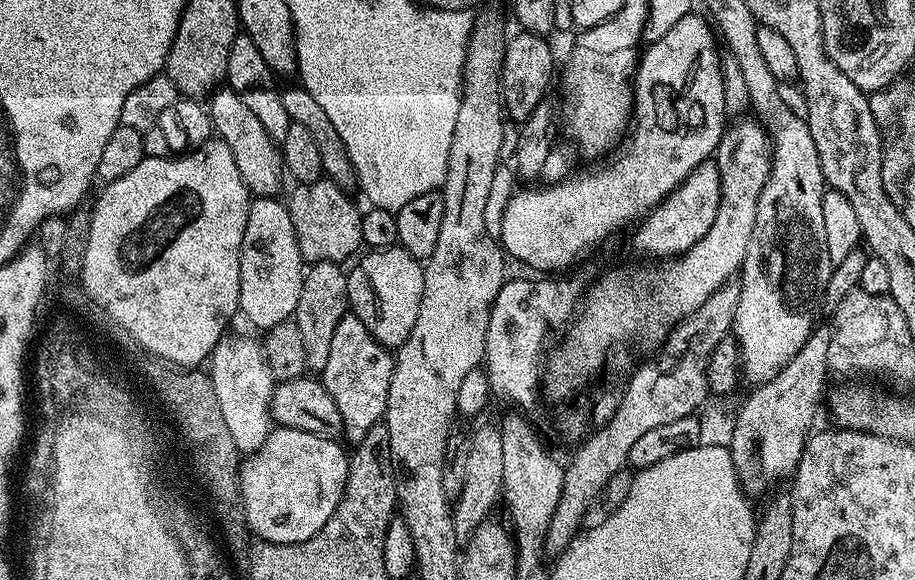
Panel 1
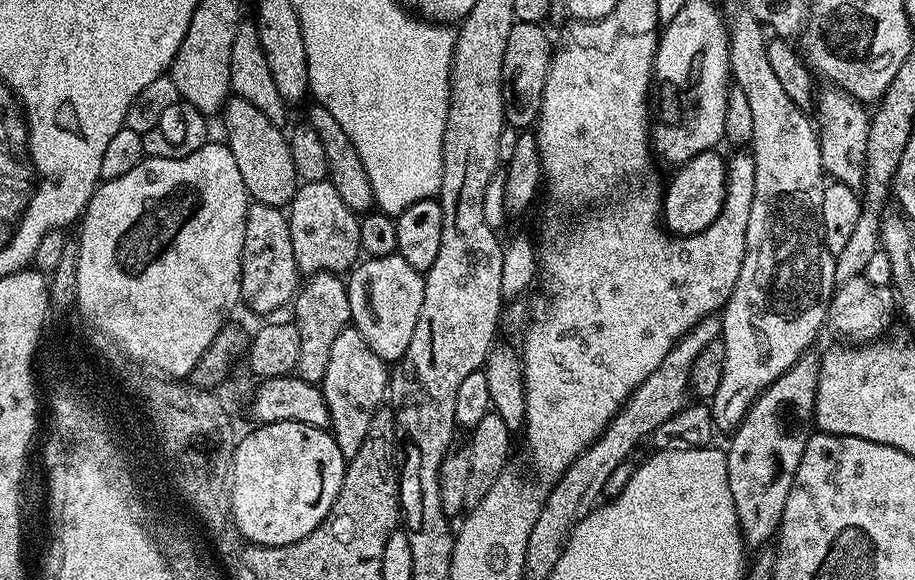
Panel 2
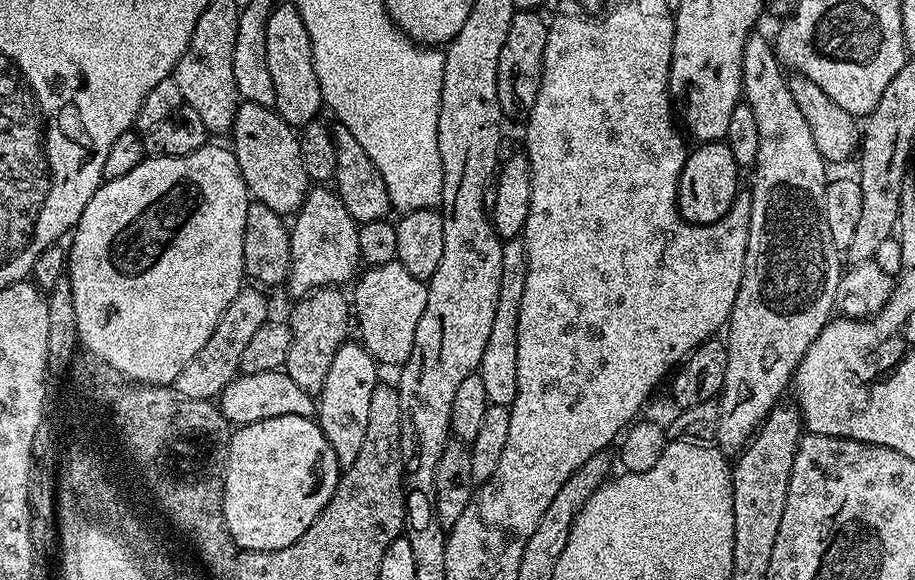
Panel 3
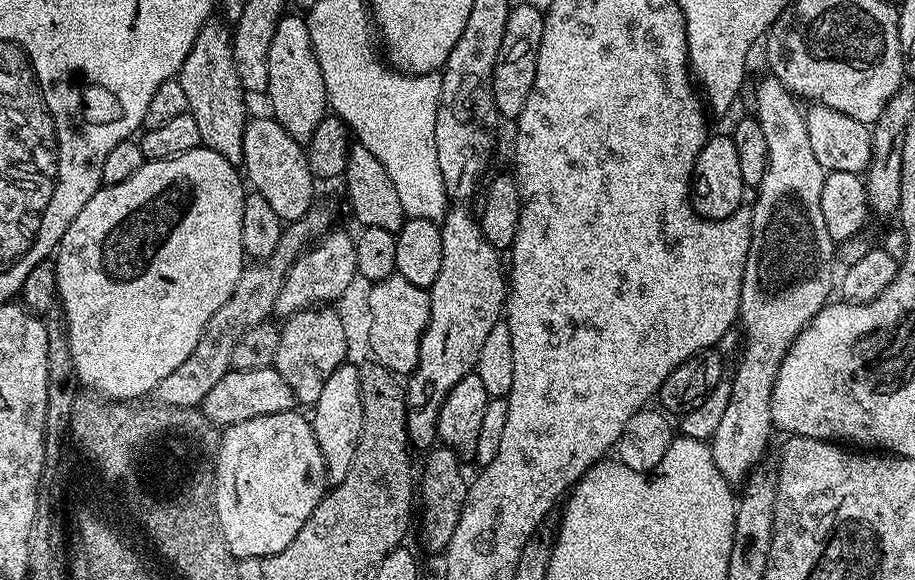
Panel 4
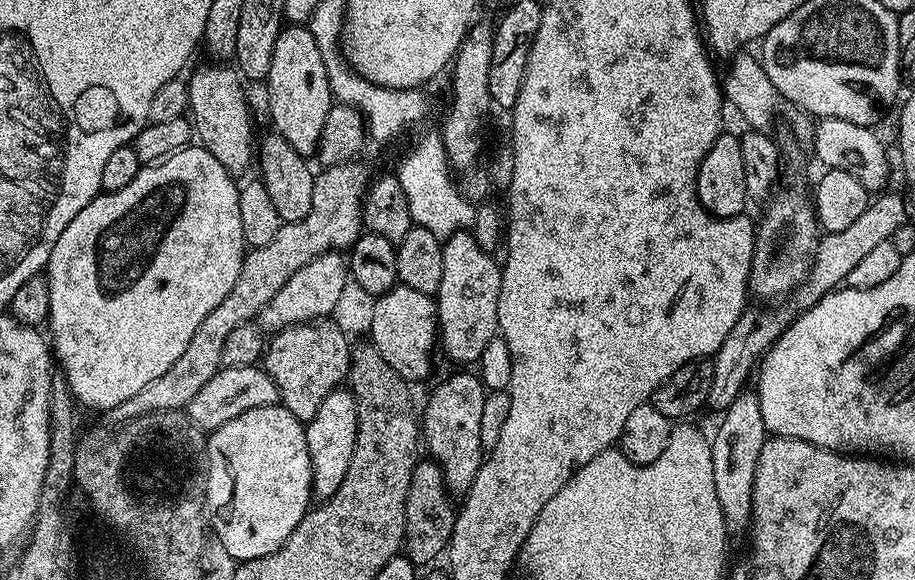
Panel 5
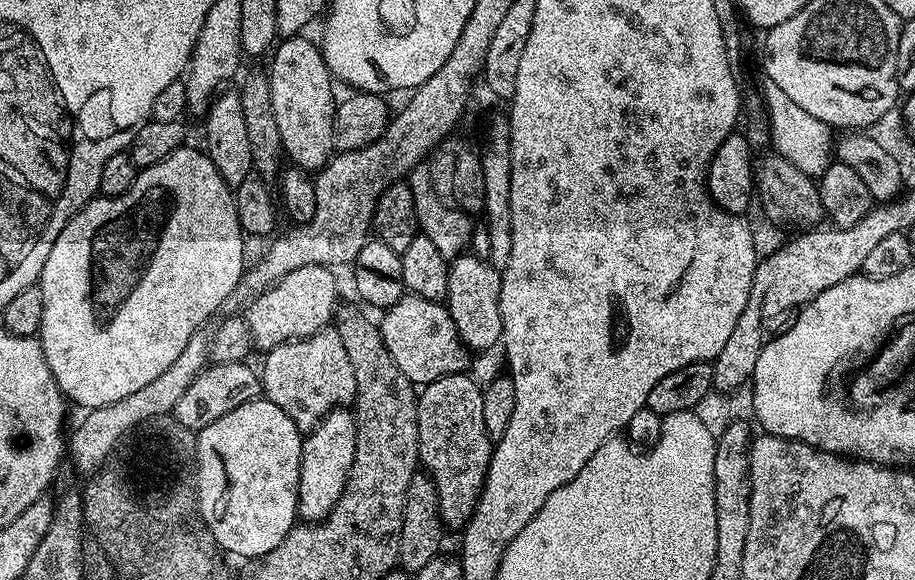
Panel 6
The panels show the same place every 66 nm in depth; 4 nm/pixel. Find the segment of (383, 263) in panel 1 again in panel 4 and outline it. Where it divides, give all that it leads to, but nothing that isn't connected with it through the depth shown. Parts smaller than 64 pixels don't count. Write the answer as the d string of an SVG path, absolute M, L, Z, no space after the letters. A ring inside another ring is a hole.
M395 274L387 276L384 280L375 281L369 288L372 288L368 292L368 344L372 347L371 359L388 368L397 377L407 378L416 368L420 339L430 318L429 289L414 286L414 282L406 282L406 278Z

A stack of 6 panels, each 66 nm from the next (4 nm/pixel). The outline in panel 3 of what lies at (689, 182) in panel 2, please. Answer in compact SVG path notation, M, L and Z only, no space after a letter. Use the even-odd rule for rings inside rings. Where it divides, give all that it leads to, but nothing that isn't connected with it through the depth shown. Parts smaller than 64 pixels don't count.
M724 140L700 142L695 147L696 149L692 148L687 153L685 164L682 166L681 178L677 186L677 209L680 211L681 218L691 224L716 224L727 214L741 191L742 168L736 164L730 146Z

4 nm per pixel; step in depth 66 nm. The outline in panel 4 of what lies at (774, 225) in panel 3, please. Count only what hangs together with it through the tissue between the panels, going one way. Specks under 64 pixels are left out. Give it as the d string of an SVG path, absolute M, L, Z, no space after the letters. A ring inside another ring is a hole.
M764 74L764 77L756 84L756 111L754 117L761 124L763 137L768 147L768 158L765 162L765 172L761 176L759 187L755 189L756 201L750 204L752 210L752 237L750 238L750 254L746 258L746 270L742 274L742 290L740 291L740 315L738 317L738 328L744 331L744 349L740 352L740 361L736 364L736 369L731 369L730 379L730 402L726 402L726 410L722 414L722 419L718 421L718 430L714 430L710 447L712 449L712 457L714 458L714 466L718 466L718 474L722 474L722 478L726 480L728 485L740 486L748 479L748 476L759 465L760 458L764 451L768 448L768 439L774 433L774 425L772 423L772 415L770 414L770 402L772 401L772 391L774 390L774 382L778 378L778 370L782 366L782 362L786 358L786 354L790 350L790 346L798 338L801 330L808 325L818 314L818 310L822 310L824 305L829 303L831 292L834 292L834 276L832 280L832 256L834 260L834 241L830 238L829 232L826 231L826 221L822 219L822 182L826 175L826 171L818 164L818 159L814 158L813 149L810 146L809 135L806 128L805 113L802 111L801 105L798 103L797 97L788 91L788 87L771 74Z

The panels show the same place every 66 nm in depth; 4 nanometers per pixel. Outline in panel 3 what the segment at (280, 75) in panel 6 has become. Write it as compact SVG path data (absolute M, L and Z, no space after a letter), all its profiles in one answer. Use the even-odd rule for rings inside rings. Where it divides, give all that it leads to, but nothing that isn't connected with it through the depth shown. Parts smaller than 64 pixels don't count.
M277 3L273 7L270 22L266 24L266 62L270 66L270 78L274 78L276 113L297 130L317 119L324 99L320 93L318 74L314 70L310 34L295 3Z

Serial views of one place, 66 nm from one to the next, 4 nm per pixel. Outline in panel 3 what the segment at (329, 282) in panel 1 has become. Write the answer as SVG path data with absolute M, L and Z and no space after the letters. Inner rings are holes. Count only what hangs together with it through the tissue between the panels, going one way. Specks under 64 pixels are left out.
M336 286L319 288L309 294L309 296L301 296L295 301L296 304L292 308L292 313L286 316L286 323L292 330L292 341L290 342L290 354L286 354L286 362L283 371L288 373L290 378L294 378L294 382L298 386L302 386L302 390L318 394L322 390L322 386L326 382L326 374L330 374L330 362L334 362L334 354L338 354L341 344L349 339L348 336L348 320L350 324L350 300L343 296L341 289Z

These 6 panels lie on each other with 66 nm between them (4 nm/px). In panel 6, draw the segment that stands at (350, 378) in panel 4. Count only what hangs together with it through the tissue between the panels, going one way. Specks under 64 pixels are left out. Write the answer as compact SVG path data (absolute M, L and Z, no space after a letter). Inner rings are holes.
M347 407L327 412L318 426L303 437L300 477L298 478L299 519L304 522L324 520L334 510L334 502L342 498L342 490L348 481L350 466L354 466L356 449L356 418Z

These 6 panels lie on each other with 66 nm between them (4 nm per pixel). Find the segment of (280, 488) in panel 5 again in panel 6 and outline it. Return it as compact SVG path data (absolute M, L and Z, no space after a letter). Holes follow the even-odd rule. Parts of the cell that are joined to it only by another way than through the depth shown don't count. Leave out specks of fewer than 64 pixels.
M257 398L230 410L230 414L222 414L222 418L217 418L215 422L210 422L210 426L201 428L196 433L196 451L194 453L194 479L196 482L196 504L200 508L200 517L204 524L210 530L210 534L216 539L217 549L233 552L236 556L243 558L255 558L270 554L278 542L289 530L294 527L298 520L296 507L298 506L298 478L300 477L300 459L302 458L302 446L304 445L302 434L294 422L290 422L290 414L286 410L274 406L267 398Z

